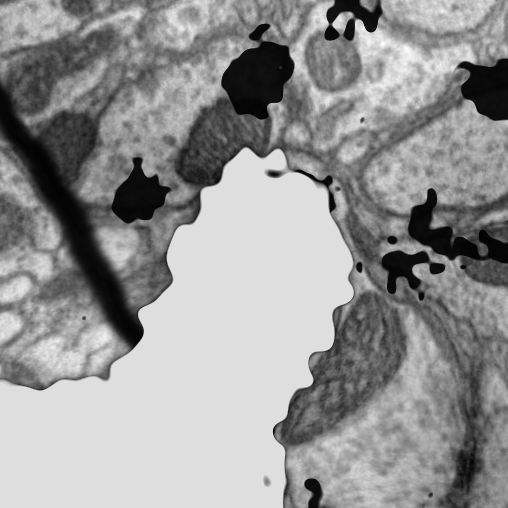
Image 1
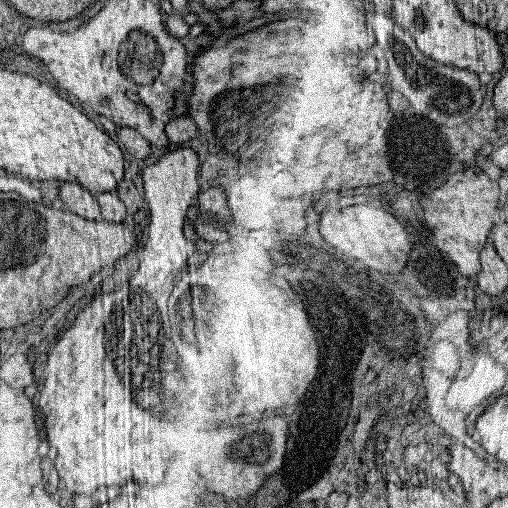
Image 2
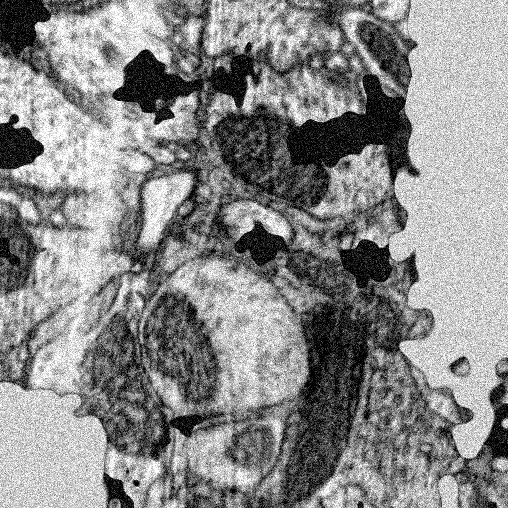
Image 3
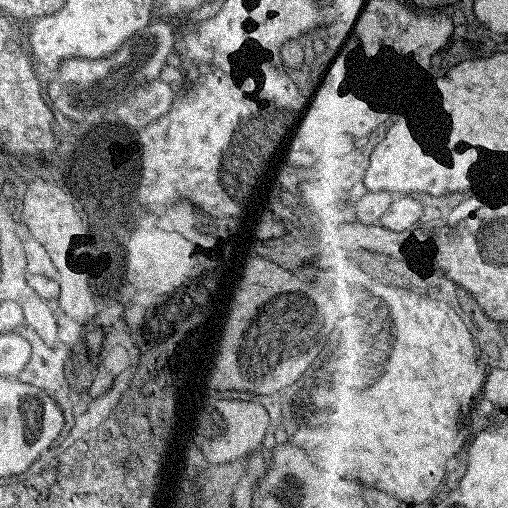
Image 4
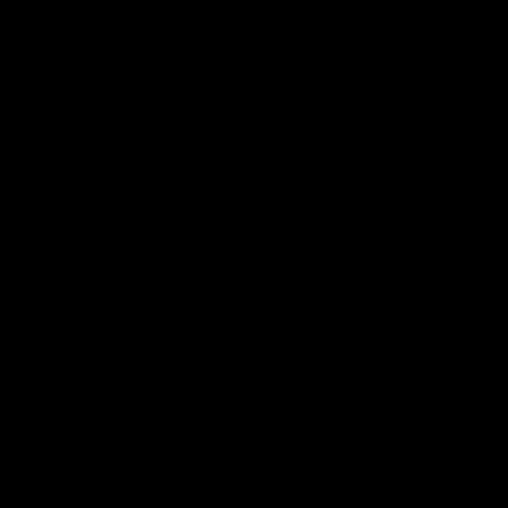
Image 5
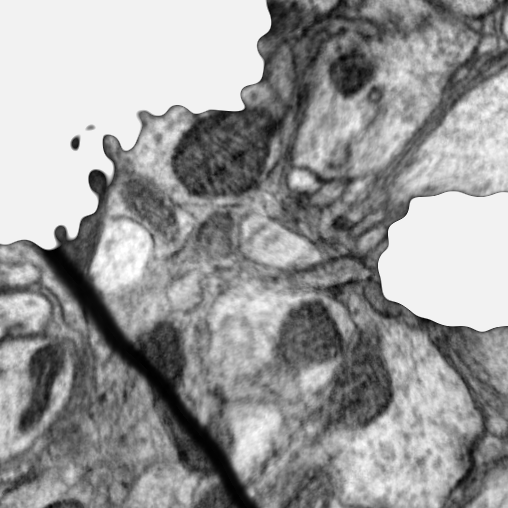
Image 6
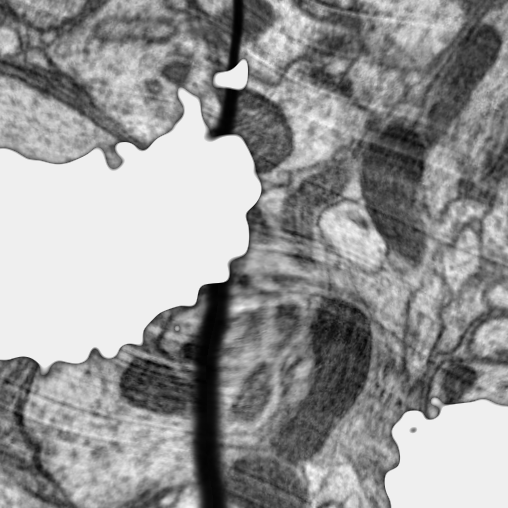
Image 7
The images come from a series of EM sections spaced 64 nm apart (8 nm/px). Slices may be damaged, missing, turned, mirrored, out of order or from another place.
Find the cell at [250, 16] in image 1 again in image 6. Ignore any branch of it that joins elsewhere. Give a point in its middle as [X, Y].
[281, 67]

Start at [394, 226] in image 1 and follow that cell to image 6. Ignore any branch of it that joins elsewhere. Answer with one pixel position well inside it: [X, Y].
[369, 241]

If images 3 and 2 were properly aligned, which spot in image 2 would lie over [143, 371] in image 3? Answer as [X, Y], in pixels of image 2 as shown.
[170, 344]

